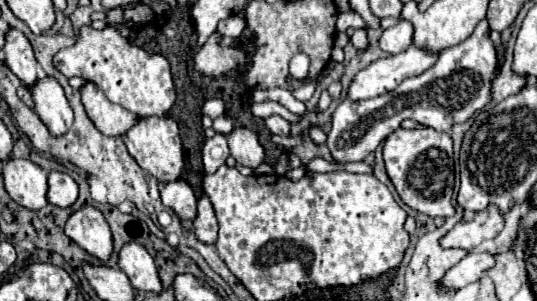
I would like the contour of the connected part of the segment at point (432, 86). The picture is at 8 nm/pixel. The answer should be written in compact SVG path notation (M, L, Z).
M482 20L477 24L472 36L464 42L450 46L440 52L438 62L420 76L404 80L396 90L386 96L378 96L372 100L350 102L344 100L332 120L332 130L328 132L328 150L338 164L364 160L370 152L378 148L378 144L388 138L396 128L400 128L402 120L412 118L422 122L438 132L448 132L454 124L466 122L476 110L490 102L490 86L496 70L496 50L490 40L488 22Z

